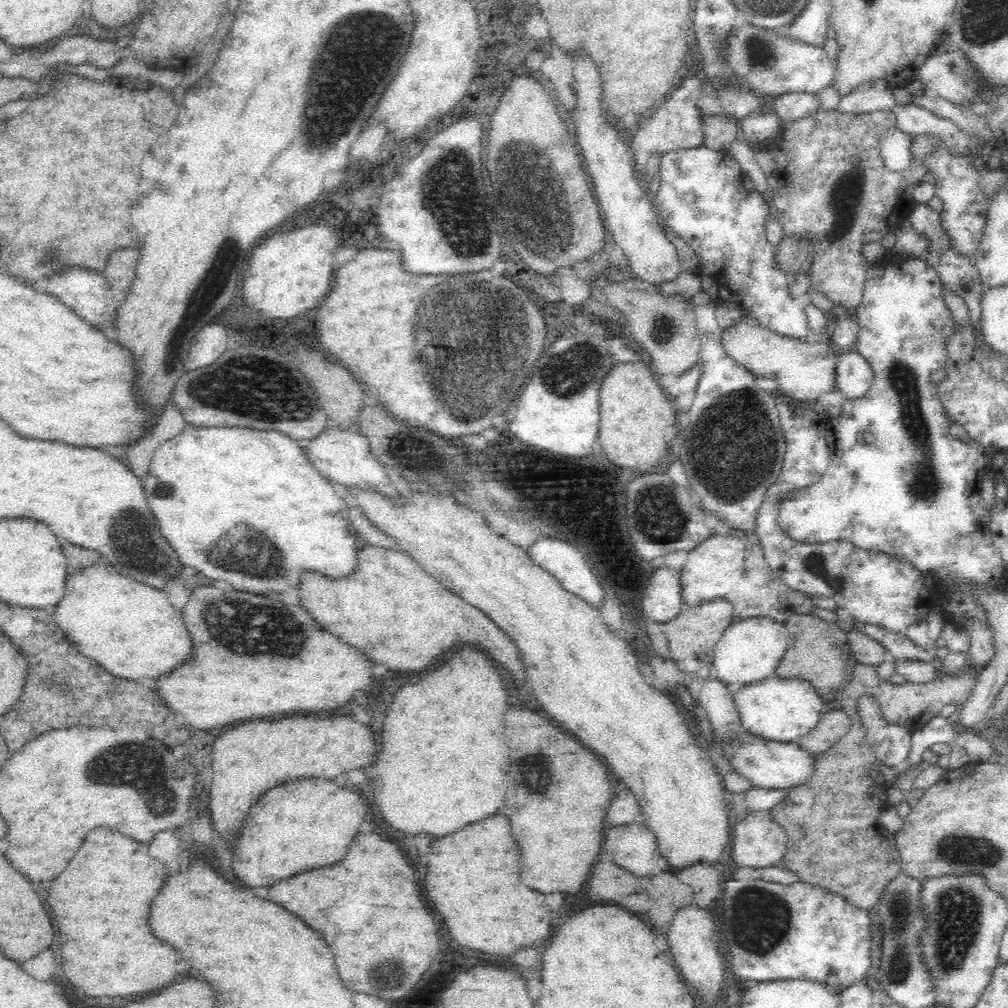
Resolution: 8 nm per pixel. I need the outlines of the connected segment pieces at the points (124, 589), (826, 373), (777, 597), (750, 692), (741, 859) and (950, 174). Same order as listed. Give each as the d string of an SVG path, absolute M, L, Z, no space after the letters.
M96 562L72 574L67 571L64 578L64 596L51 608L54 608L55 623L77 649L116 676L156 678L160 676L160 672L176 668L176 664L180 664L180 660L184 660L184 656L192 652L192 642L184 628L184 622L180 620L180 612L172 608L166 592L120 574L112 564Z
M746 318L737 331L723 336L723 347L735 361L747 364L756 374L770 375L778 380L778 388L795 400L817 401L823 394L840 388L837 375L837 356L826 342L817 337L798 338L784 336L773 331L757 328Z
M740 528L724 534L714 533L688 551L688 560L679 571L682 600L694 606L714 599L724 599L732 605L732 621L746 616L770 616L784 622L793 615L812 615L816 605L810 597L793 591L778 579L764 558L757 535Z
M773 674L762 678L762 680L748 682L748 684L744 684L744 686L733 691L733 699L739 712L740 728L744 731L758 734L768 740L786 743L796 742L800 736L811 732L812 728L814 728L820 720L823 712L828 708L822 701L822 697L816 690L815 685L800 676L780 677L777 674Z
M753 811L746 818L738 820L732 828L732 846L728 846L726 858L730 866L762 868L768 864L780 863L784 854L787 836L784 828L764 811Z
M940 142L935 154L928 158L928 168L931 177L936 178L935 195L943 200L943 219L947 221L947 228L950 228L951 236L955 237L956 249L959 247L964 253L973 255L976 251L977 241L982 236L984 226L986 194L979 190L977 181L985 169L976 174L976 171L969 170L964 164L964 156L953 160Z

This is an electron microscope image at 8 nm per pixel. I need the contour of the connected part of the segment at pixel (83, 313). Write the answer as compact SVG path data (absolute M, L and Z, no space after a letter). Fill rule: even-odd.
M68 266L66 270L51 274L52 276L46 278L46 290L60 303L70 308L80 319L93 326L113 320L117 308L117 304L112 301L114 291L111 290L101 271L80 266Z

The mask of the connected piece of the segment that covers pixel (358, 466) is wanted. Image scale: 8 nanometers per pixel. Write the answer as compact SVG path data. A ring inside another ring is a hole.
M327 423L316 436L304 439L299 443L302 453L306 454L310 464L320 474L324 474L337 488L342 484L376 484L384 493L397 492L394 490L392 482L388 482L382 464L370 454L369 440L362 436L357 428L348 429L335 423Z

